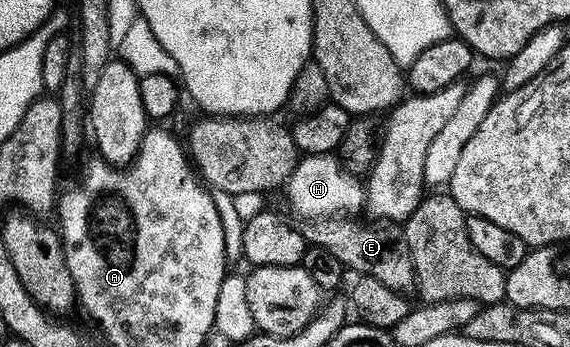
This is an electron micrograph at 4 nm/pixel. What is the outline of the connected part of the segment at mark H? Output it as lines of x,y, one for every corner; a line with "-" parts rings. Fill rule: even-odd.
333,154
302,155
296,169
284,184
290,203
303,215
303,220
354,217
366,206
366,189
363,180
345,170

